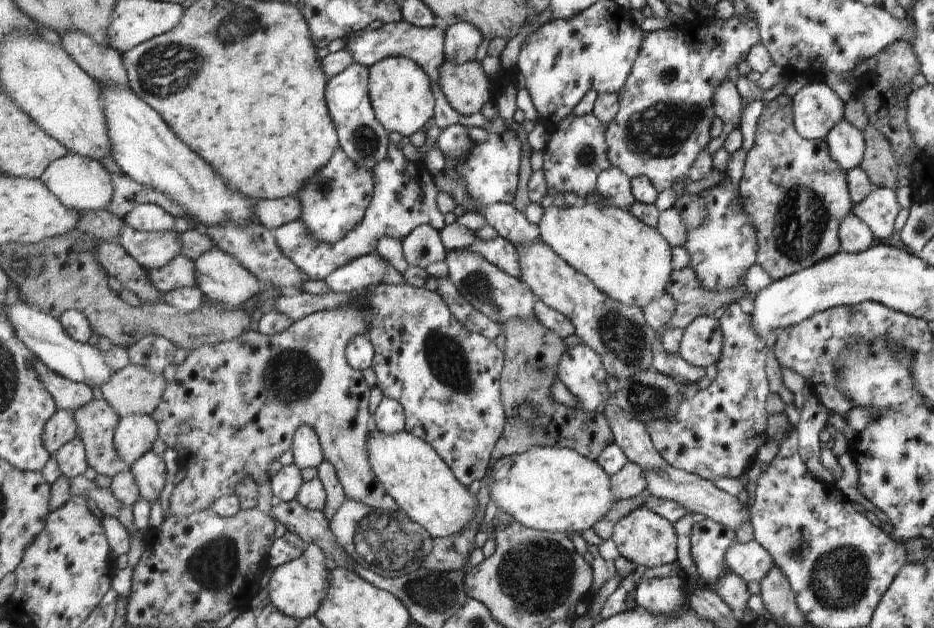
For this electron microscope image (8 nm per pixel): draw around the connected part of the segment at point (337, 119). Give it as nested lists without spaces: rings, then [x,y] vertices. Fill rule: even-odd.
[[[352,63],[329,80],[326,96],[329,101],[330,118],[340,138],[340,149],[352,158],[354,164],[372,170],[387,157],[390,142],[388,130],[377,119],[370,100],[369,68],[366,65]]]

